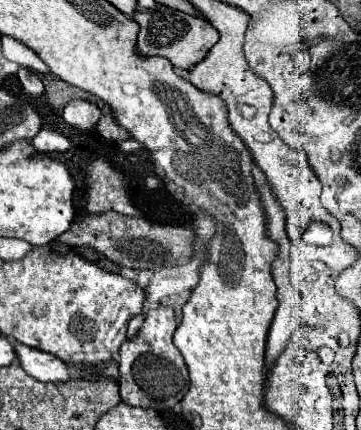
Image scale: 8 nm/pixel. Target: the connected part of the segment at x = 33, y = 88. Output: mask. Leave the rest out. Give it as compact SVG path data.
M19 68L17 78L21 82L21 90L31 96L31 98L39 98L43 94L43 82L37 78L35 72L27 70L27 68Z

